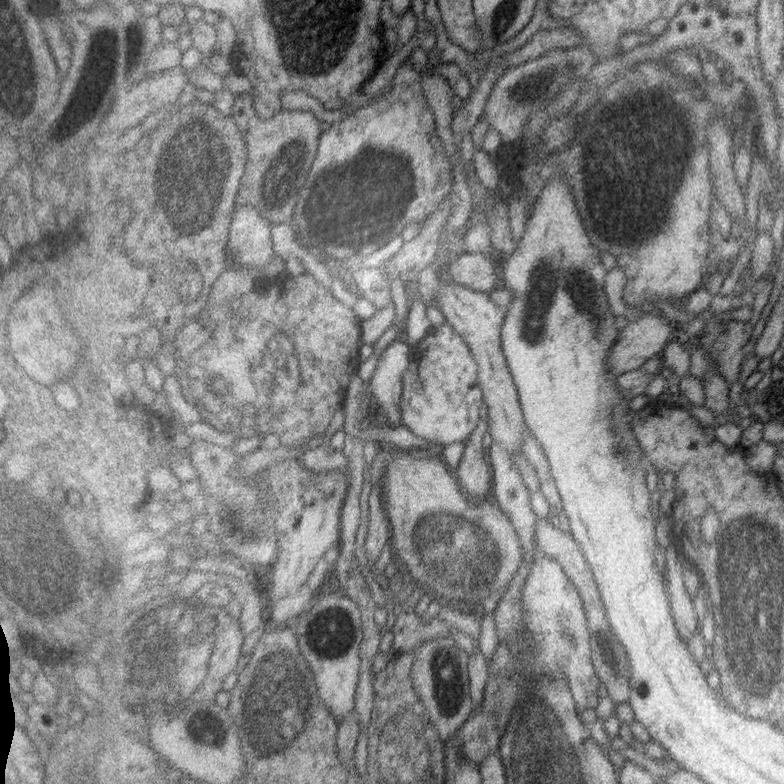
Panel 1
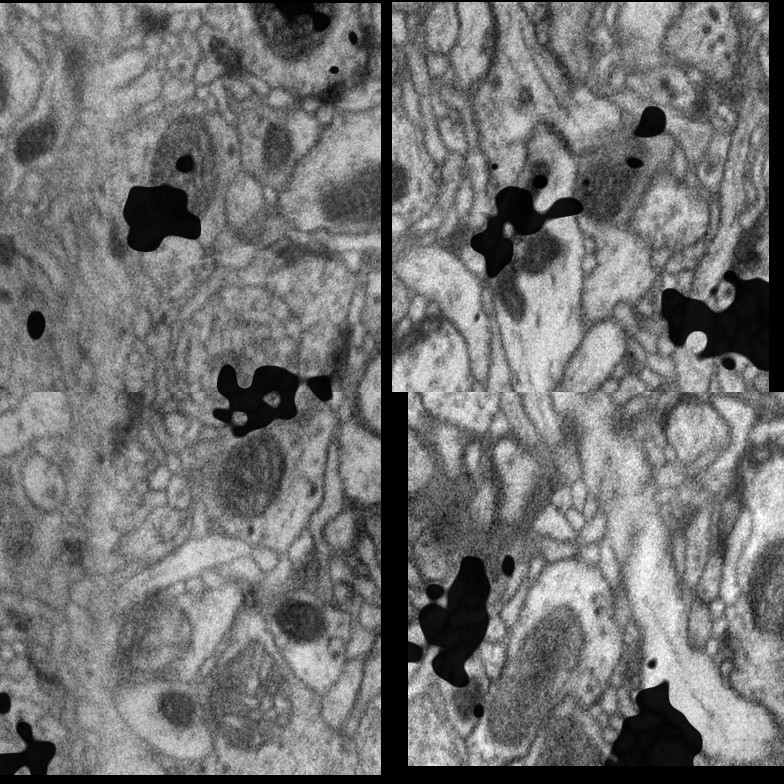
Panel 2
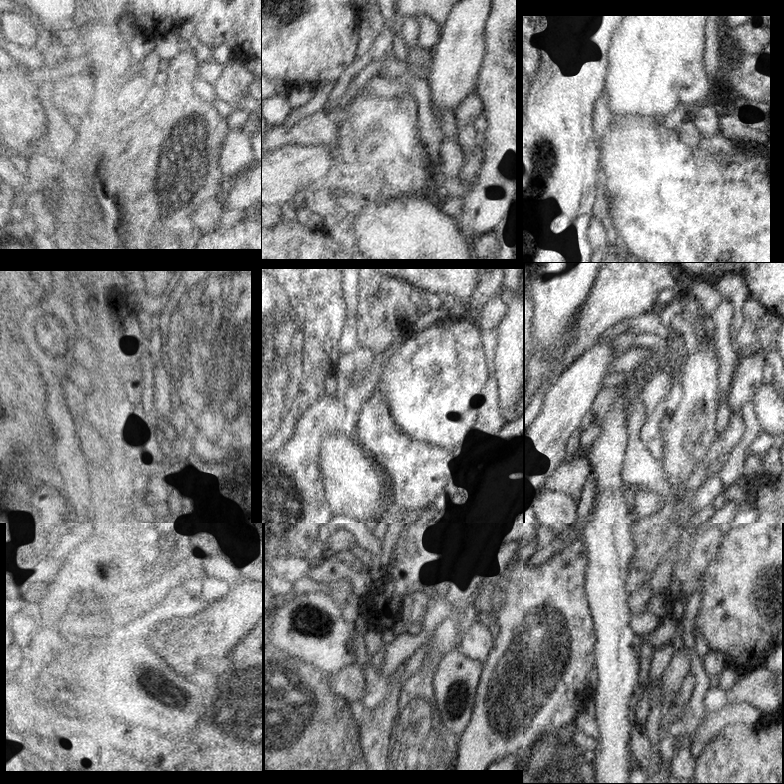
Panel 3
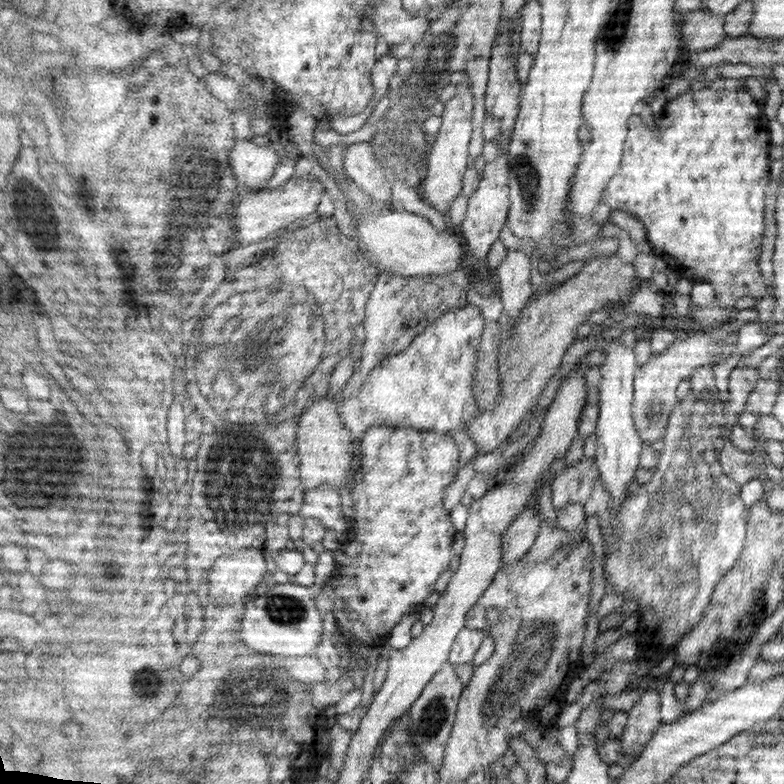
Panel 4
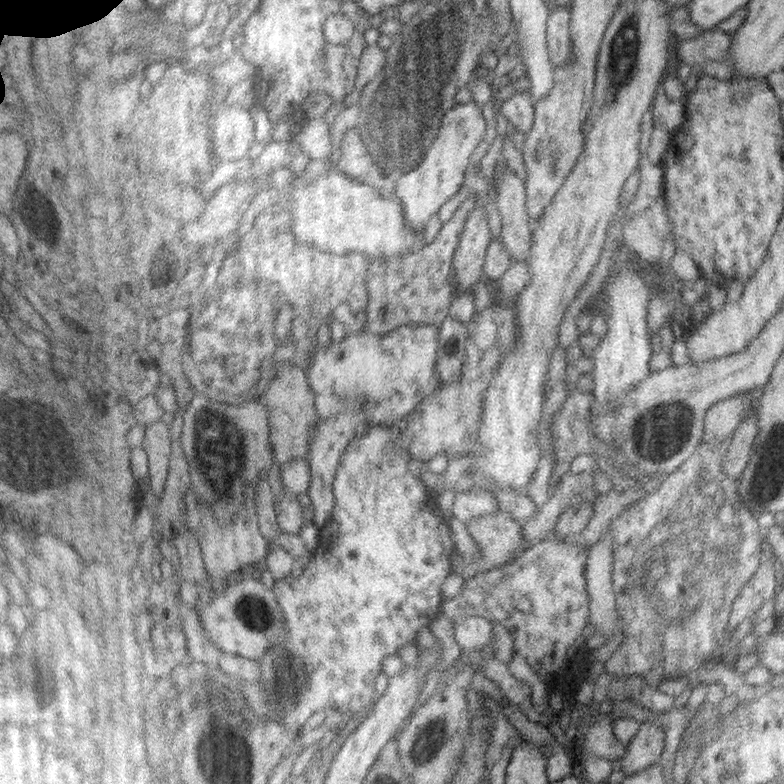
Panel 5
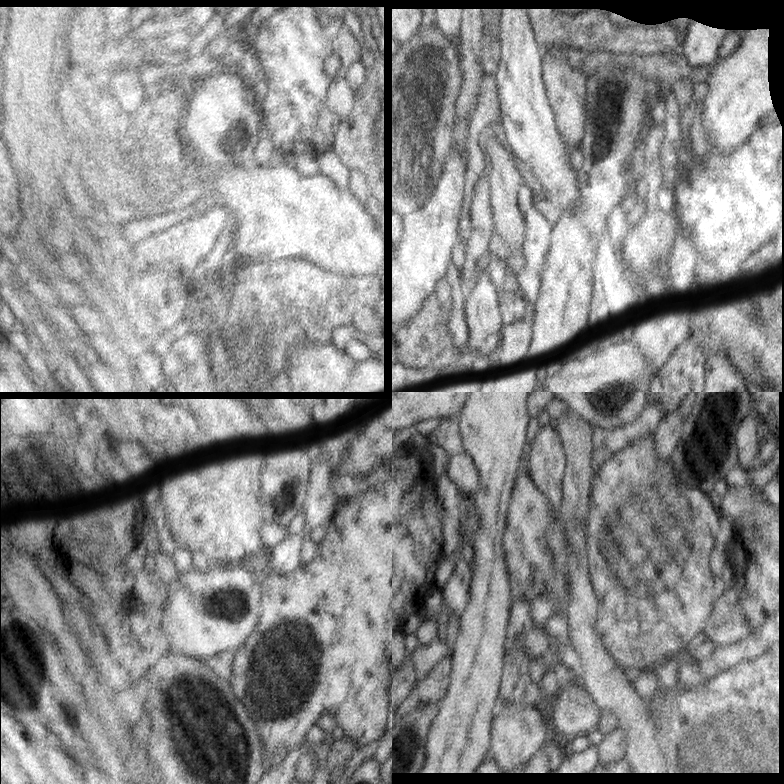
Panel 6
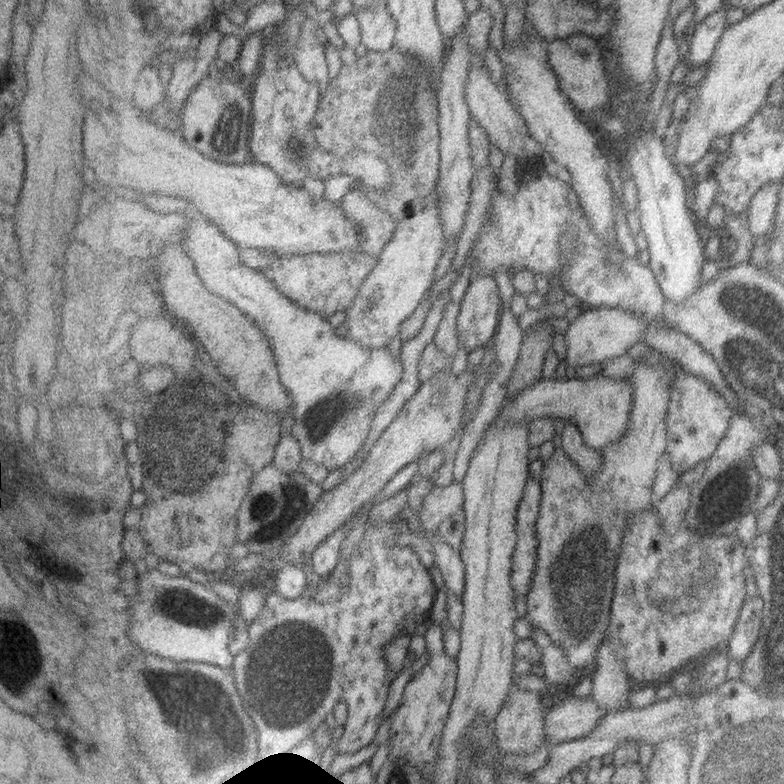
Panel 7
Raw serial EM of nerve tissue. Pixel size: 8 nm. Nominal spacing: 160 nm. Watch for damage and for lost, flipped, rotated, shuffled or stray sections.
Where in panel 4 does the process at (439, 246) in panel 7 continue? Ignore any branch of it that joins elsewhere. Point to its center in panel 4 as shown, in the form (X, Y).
(449, 160)

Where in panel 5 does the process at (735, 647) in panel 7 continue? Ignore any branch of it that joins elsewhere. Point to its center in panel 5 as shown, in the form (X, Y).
(779, 653)

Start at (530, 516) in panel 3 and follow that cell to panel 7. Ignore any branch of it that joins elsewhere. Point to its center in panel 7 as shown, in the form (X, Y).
(442, 503)

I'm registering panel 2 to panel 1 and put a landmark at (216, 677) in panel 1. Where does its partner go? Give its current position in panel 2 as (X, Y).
(201, 669)

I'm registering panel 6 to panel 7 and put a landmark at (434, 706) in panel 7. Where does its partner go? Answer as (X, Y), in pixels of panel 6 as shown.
(427, 693)

